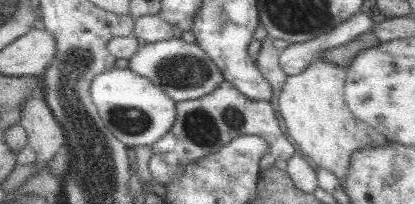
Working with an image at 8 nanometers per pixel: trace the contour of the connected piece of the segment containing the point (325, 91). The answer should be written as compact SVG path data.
M318 57L304 72L287 76L278 96L280 114L299 153L308 156L316 166L329 170L339 179L347 175L354 151L388 142L375 128L368 128L368 124L362 123L352 114L344 97L346 73L346 68Z

